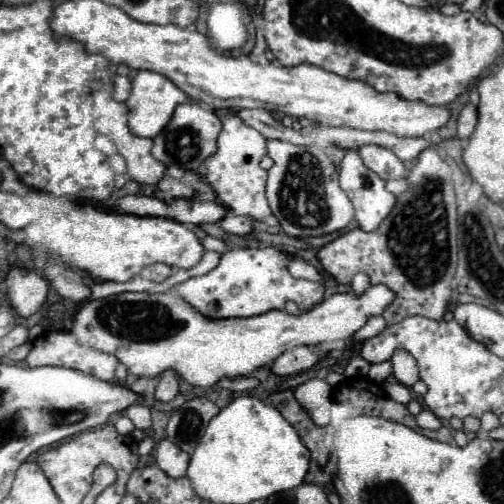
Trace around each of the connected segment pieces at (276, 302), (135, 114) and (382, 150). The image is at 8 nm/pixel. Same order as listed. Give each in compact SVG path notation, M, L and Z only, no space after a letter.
M256 247L256 249L228 249L222 253L218 267L202 277L190 277L176 285L176 293L196 307L208 319L228 319L228 317L252 317L262 315L272 309L284 309L286 301L294 301L300 311L308 311L324 299L324 285L306 279L294 279L288 271L290 255L276 247Z
M138 71L138 75L132 81L132 93L126 99L126 107L128 107L128 129L132 131L132 135L136 137L156 137L166 123L172 119L172 113L176 109L176 105L190 101L170 79L166 79L160 73L154 71Z
M364 145L364 147L358 147L356 153L362 157L362 161L368 169L372 169L376 175L380 175L386 181L388 179L400 179L400 177L408 175L406 165L386 147Z

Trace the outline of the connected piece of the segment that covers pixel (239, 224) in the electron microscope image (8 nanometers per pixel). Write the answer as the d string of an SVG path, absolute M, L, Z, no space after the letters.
M228 213L224 219L218 221L218 225L232 235L248 235L252 231L252 219L250 217L236 217Z

